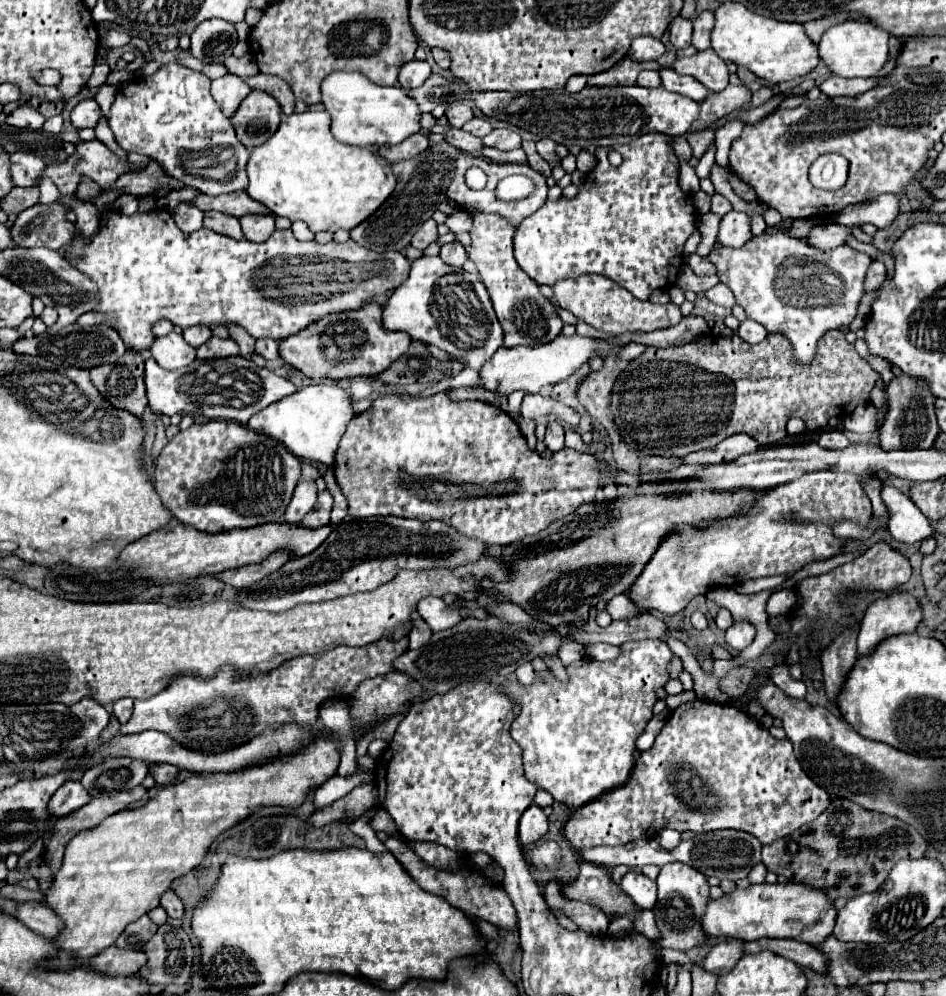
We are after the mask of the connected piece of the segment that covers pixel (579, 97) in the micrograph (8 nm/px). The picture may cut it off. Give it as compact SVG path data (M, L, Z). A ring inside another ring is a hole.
M432 73L422 87L408 91L424 113L430 113L430 101L448 105L452 101L468 101L482 111L484 117L494 117L512 123L520 129L534 133L540 139L552 139L560 145L596 145L612 147L616 143L628 143L628 137L640 137L650 131L660 131L670 137L686 137L690 125L698 119L700 105L684 95L666 91L664 87L644 89L632 87L584 87L580 93L568 91L532 91L532 93L506 93L506 91L472 91L460 79L446 79L440 73Z

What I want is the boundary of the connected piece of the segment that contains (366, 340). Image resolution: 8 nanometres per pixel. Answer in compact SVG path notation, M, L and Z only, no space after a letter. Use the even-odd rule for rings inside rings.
M368 303L356 311L340 311L322 317L322 321L312 323L304 331L290 335L280 341L280 357L302 371L306 377L374 377L390 367L398 357L402 357L410 347L412 337L408 333L394 333L382 325L382 307L378 303Z

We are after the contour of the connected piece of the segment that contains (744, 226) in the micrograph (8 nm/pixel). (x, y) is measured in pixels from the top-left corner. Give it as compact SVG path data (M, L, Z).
M730 211L722 217L718 243L724 247L742 247L746 241L752 239L750 233L750 217L740 211Z

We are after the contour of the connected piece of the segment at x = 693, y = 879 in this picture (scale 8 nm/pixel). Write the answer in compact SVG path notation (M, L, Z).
M668 863L662 867L658 879L658 901L654 907L656 925L660 929L660 947L670 947L678 951L688 951L700 945L704 937L704 929L700 929L700 917L704 915L704 905L710 901L710 885L708 879L684 863Z

